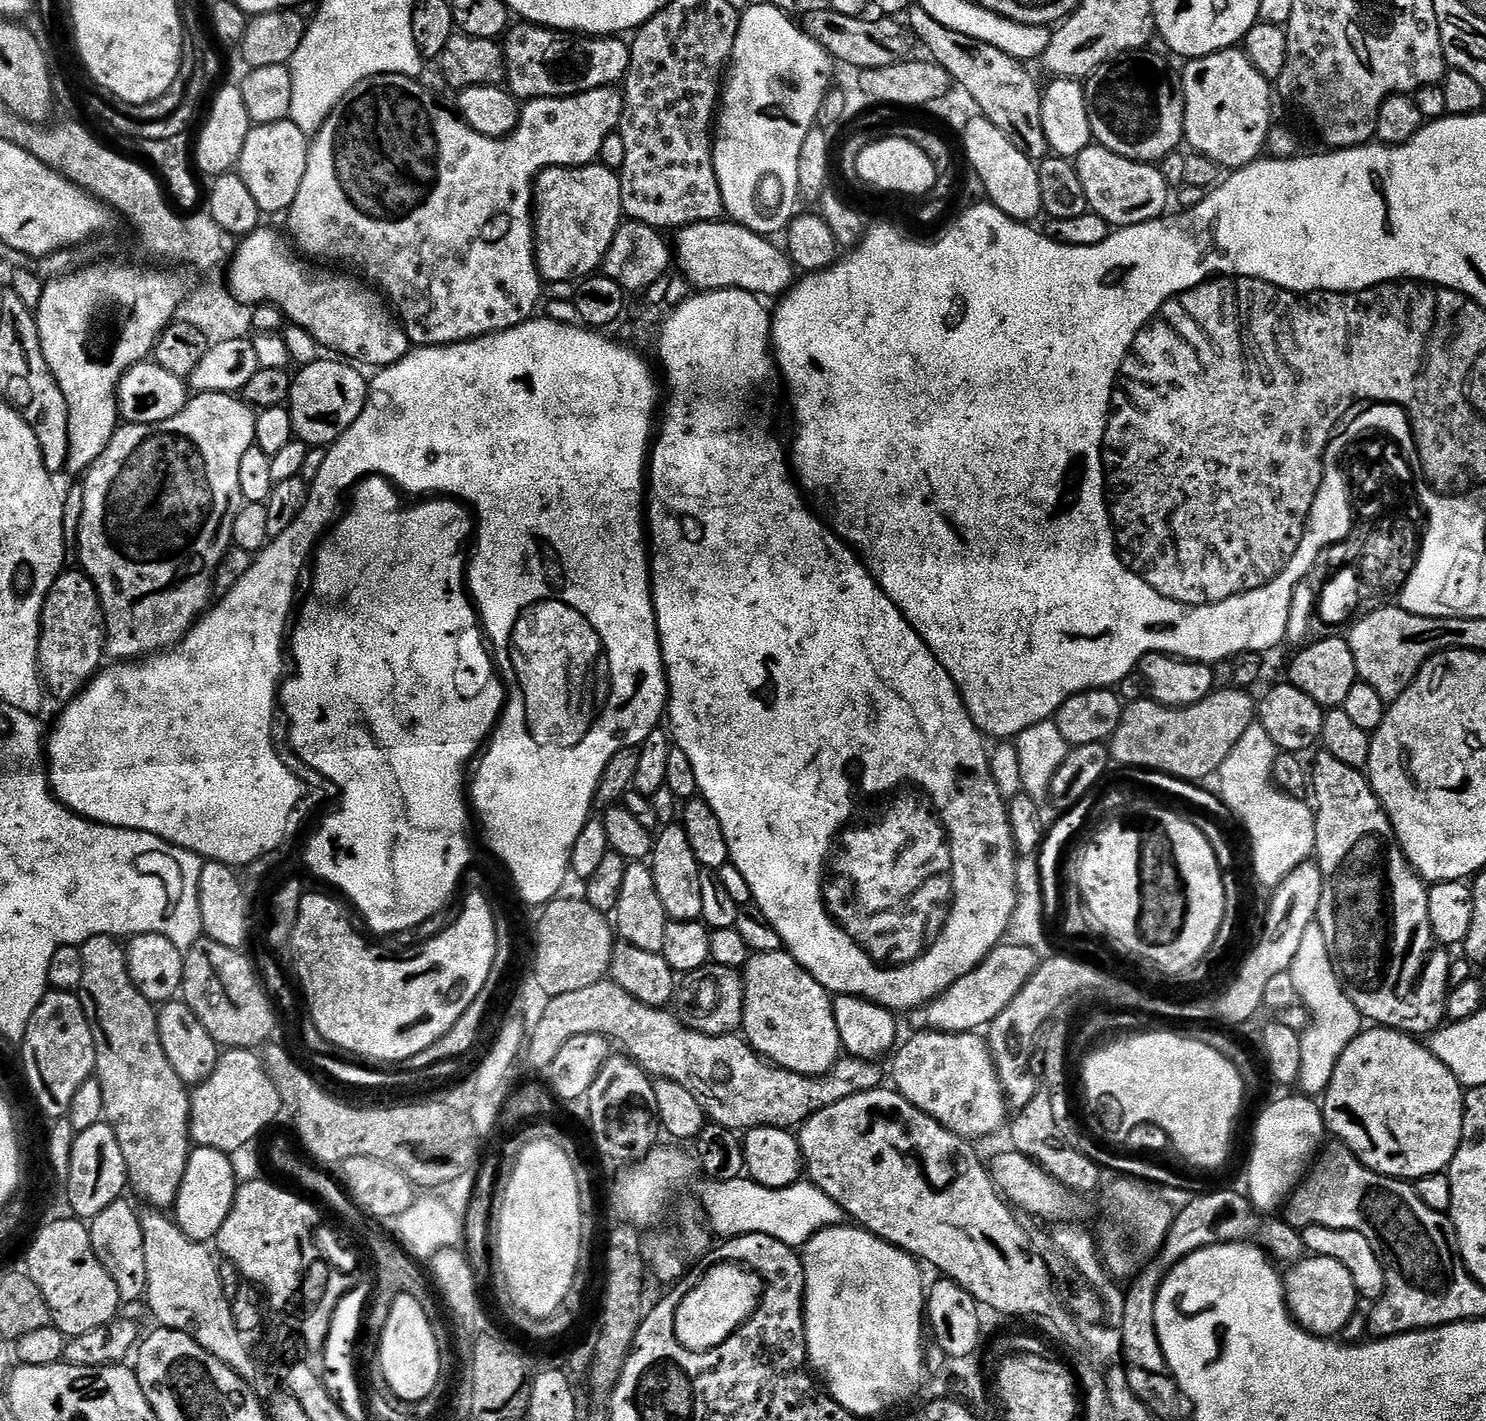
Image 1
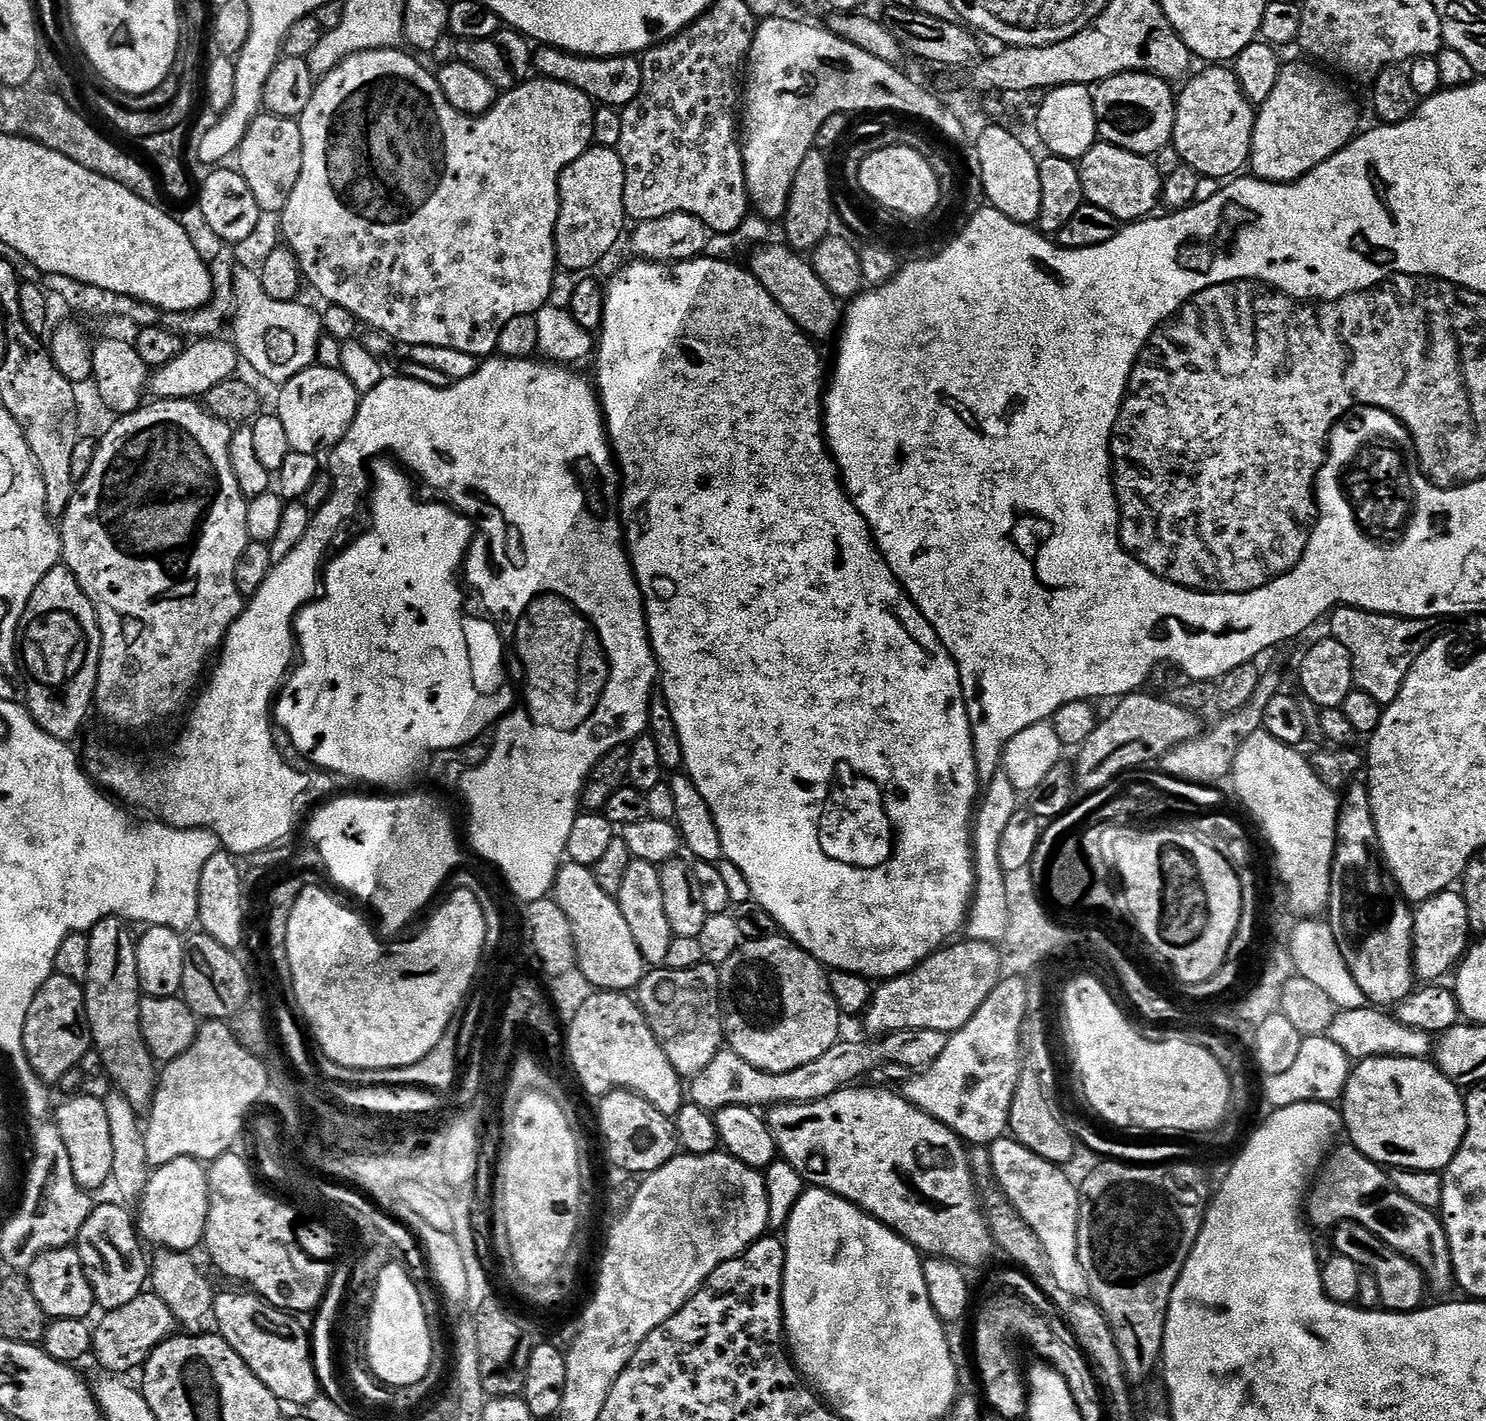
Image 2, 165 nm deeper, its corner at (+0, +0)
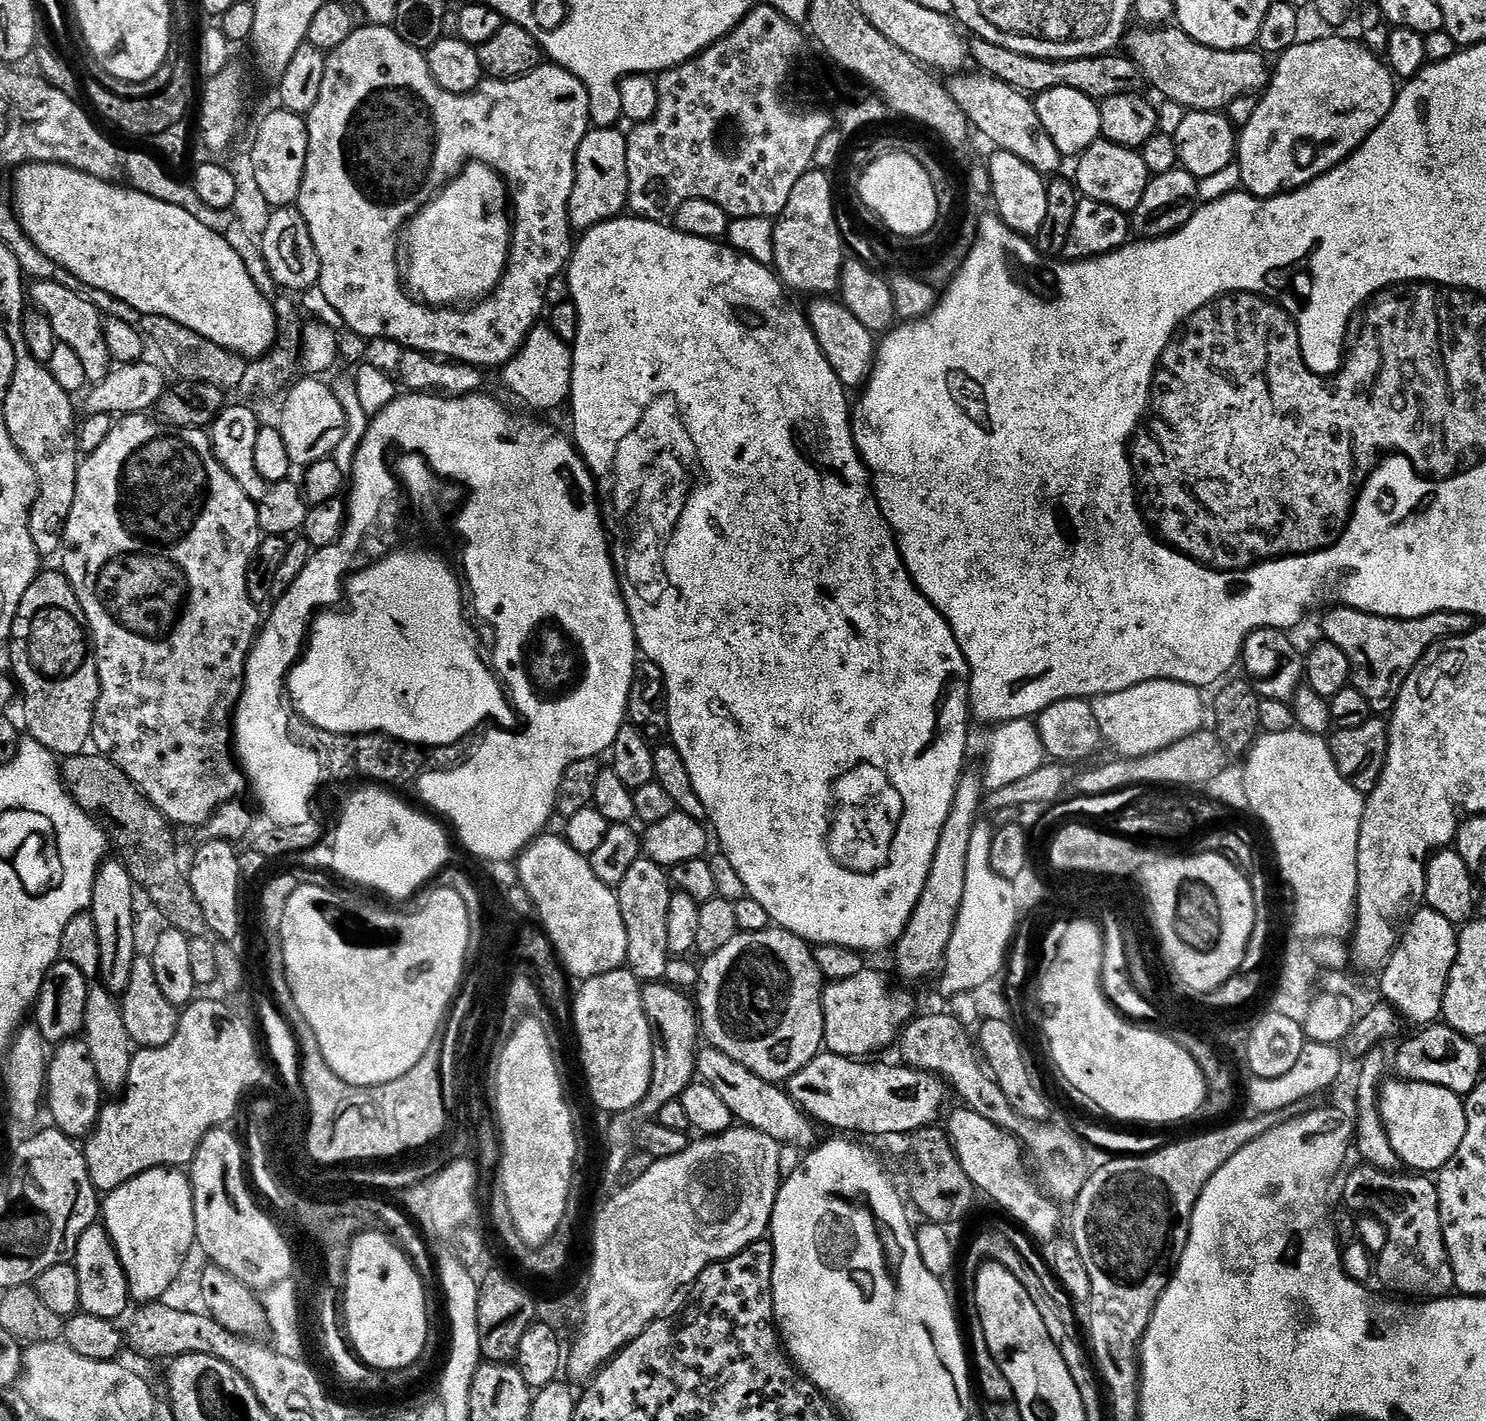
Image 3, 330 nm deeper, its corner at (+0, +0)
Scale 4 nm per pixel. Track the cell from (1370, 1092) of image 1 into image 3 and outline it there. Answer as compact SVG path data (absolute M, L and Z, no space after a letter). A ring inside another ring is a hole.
M1392 1078L1380 1089L1380 1113L1401 1165L1420 1174L1436 1174L1454 1158L1466 1138L1464 1100L1442 1086Z

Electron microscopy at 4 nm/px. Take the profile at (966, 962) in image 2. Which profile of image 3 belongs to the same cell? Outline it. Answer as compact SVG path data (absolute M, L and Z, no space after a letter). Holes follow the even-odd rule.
M872 966L865 967L862 974L845 980L833 980L824 990L824 1048L839 1056L868 1058L871 1052L880 1052L897 1043L902 1029L913 1019L912 996L908 992L895 992L888 980Z

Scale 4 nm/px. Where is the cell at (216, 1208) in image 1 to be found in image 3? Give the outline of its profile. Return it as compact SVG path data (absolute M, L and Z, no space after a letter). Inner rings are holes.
M155 1168L138 1174L130 1182L118 1186L107 1193L102 1200L102 1223L110 1234L112 1245L116 1247L118 1258L128 1279L128 1294L141 1305L159 1301L181 1275L180 1267L188 1256L188 1251L196 1244L196 1223L194 1222L194 1198L192 1181L183 1171L176 1168Z

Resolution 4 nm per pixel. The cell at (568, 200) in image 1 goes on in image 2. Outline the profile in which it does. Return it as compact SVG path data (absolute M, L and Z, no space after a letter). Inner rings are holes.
M593 146L560 172L560 209L556 223L556 258L561 269L584 274L604 260L624 232L624 167L615 148Z

